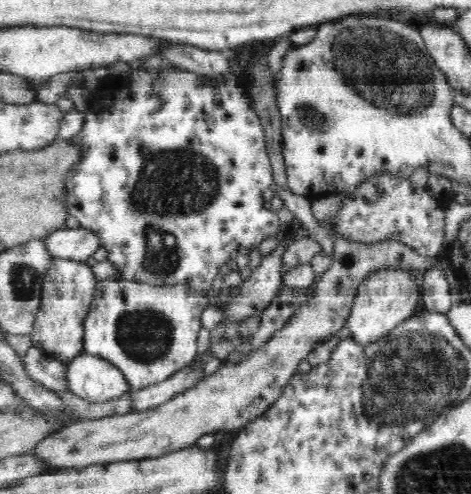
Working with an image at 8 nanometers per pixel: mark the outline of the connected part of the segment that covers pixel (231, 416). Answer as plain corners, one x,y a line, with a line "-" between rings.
336,239
331,258
331,266
314,282
314,291
307,303
262,345
262,349
247,355
246,361
237,364
224,362
216,373
204,377
194,388
144,414
126,413
72,422
38,442
31,454
50,468
80,470
91,464
162,458
174,451
188,449
206,433
244,430
249,423
262,418
285,394
285,388
296,375
294,371
300,369
298,363
307,359
314,347
330,340
334,331
346,325
344,321
351,314
358,286
370,272
398,266
426,275
434,269
432,260
398,241
382,241
366,246

